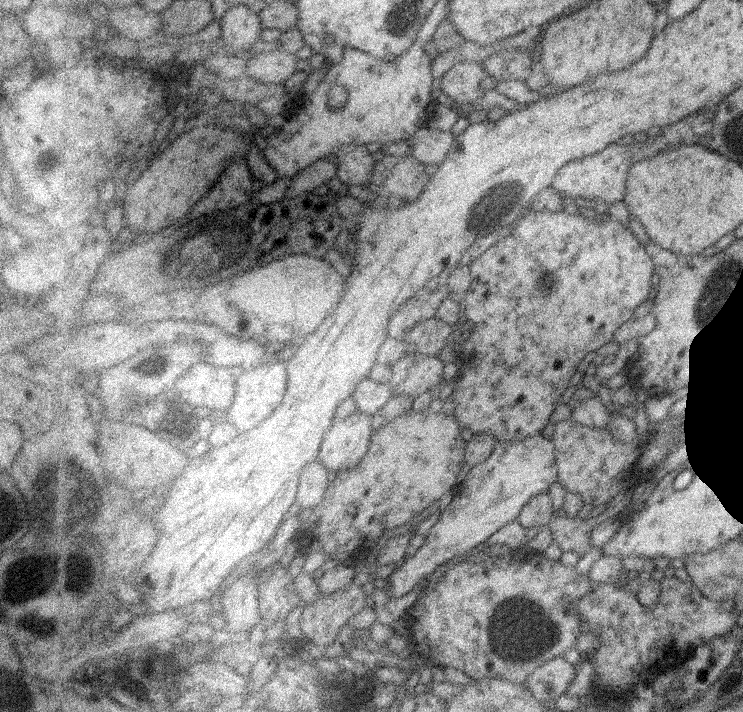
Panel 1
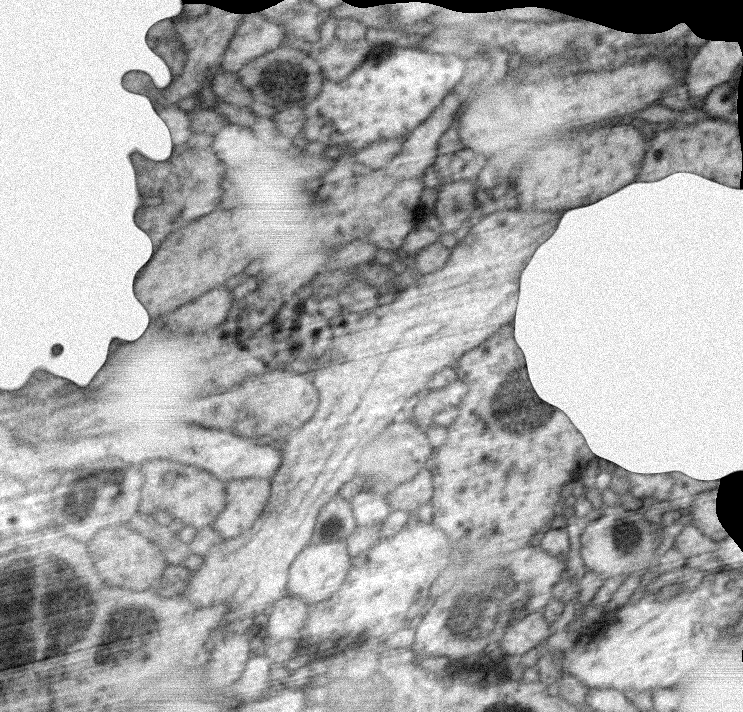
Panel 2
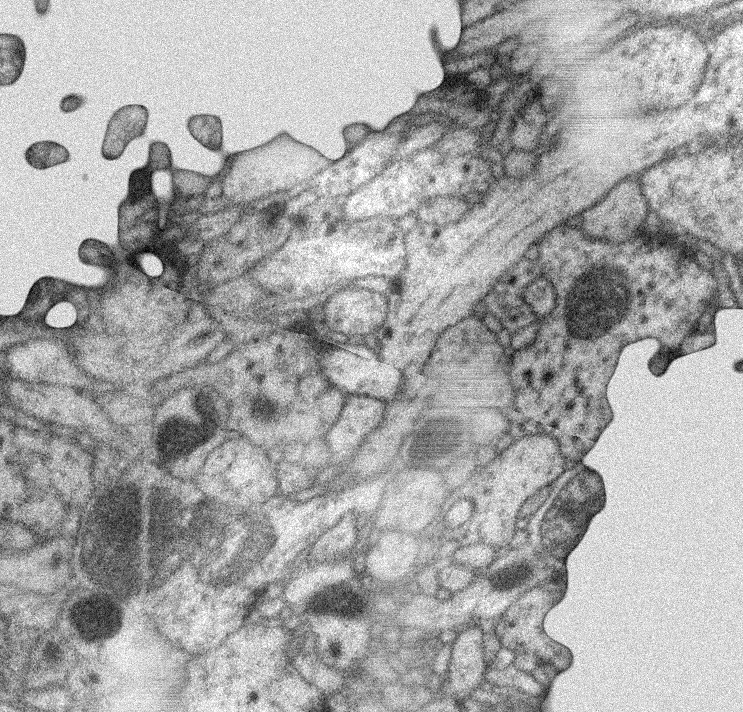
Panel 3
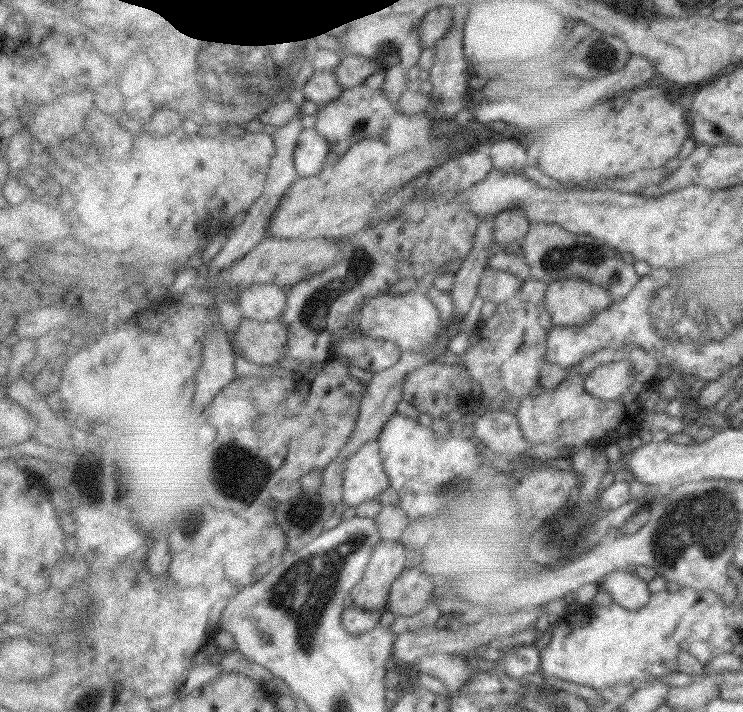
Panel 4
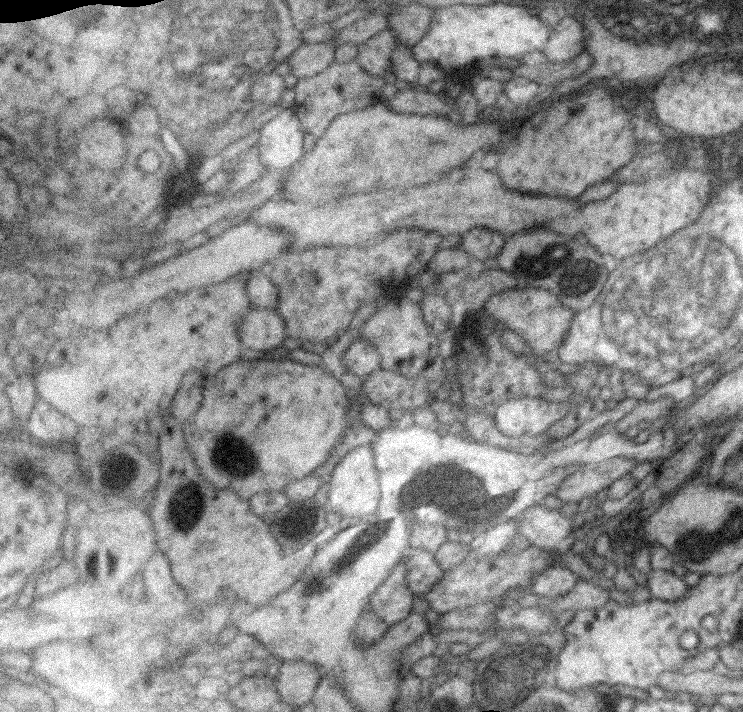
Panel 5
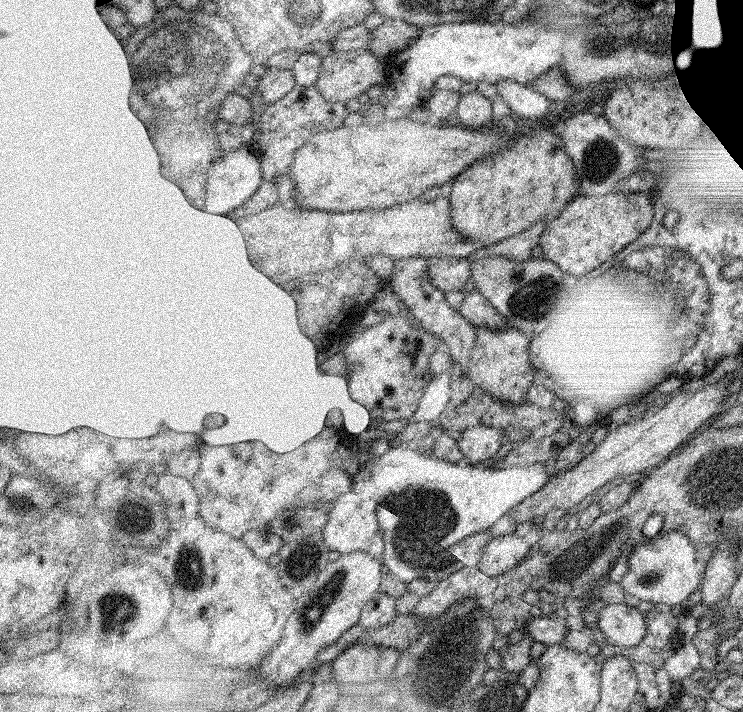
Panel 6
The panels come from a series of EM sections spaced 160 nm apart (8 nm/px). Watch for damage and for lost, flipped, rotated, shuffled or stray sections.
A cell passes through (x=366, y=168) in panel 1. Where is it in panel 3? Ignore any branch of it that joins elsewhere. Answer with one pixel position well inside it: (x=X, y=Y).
(x=444, y=211)

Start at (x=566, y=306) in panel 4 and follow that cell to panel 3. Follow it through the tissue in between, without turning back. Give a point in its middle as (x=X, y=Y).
(x=623, y=215)

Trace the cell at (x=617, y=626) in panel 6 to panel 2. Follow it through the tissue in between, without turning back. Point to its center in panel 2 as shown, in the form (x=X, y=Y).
(x=524, y=635)

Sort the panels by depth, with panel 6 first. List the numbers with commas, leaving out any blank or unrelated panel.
6, 5, 4, 3, 2, 1

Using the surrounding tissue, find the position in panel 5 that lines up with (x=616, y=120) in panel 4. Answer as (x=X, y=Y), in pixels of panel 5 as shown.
(x=574, y=114)

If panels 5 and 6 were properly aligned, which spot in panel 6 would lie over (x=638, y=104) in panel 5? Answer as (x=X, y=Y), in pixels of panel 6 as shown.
(x=587, y=121)

